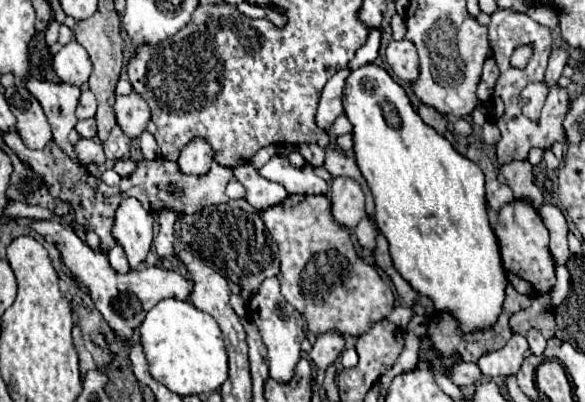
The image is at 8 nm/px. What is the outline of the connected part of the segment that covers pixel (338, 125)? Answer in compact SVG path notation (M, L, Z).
M341 114L341 116L333 122L333 126L329 128L329 134L331 134L333 138L337 138L337 136L341 136L341 134L349 134L351 130L353 130L351 122L347 120L347 116L345 116L345 114Z

